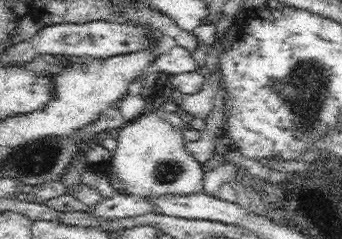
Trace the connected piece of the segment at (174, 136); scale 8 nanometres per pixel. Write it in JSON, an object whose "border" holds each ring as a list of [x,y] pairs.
{"border":[[[158,108],[150,109],[146,113],[136,116],[124,127],[115,131],[116,149],[112,151],[112,165],[118,177],[120,177],[131,193],[140,197],[146,195],[164,195],[164,193],[198,193],[202,191],[204,174],[202,174],[201,163],[198,162],[192,153],[186,149],[186,141],[180,129],[172,120],[166,118],[166,113]]]}

